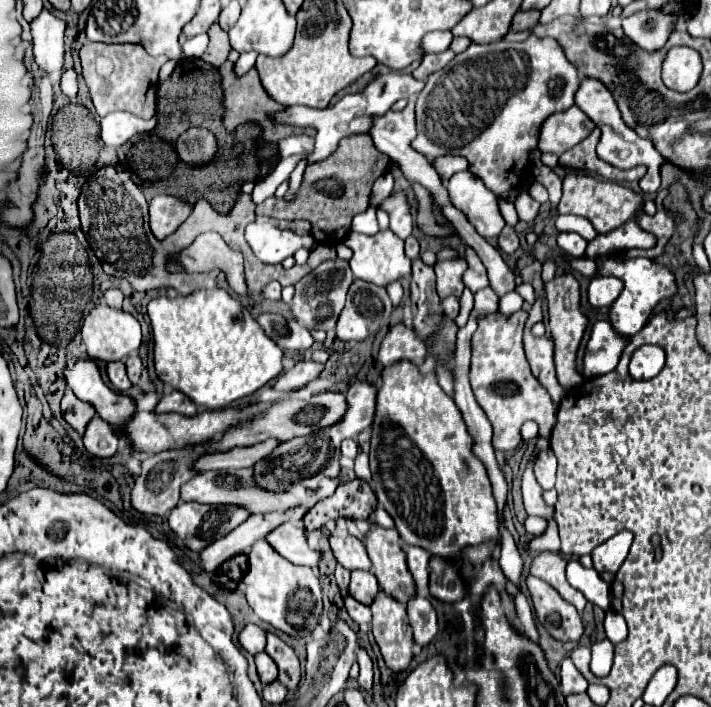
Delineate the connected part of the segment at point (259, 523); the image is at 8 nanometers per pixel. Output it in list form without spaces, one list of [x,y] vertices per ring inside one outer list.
[[[295,506],[289,508],[285,512],[269,512],[269,514],[255,514],[249,516],[249,520],[245,520],[241,526],[237,526],[233,532],[229,532],[227,536],[215,540],[213,544],[209,544],[201,554],[201,568],[207,574],[213,574],[225,560],[237,556],[237,554],[245,554],[249,552],[251,544],[257,542],[259,538],[265,538],[269,532],[273,532],[273,528],[281,526],[287,520],[295,520],[301,522],[305,512],[309,508],[307,506]]]

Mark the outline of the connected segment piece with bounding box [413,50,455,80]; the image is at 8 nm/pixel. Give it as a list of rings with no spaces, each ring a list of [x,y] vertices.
[[[445,50],[441,54],[427,54],[423,60],[421,60],[421,66],[417,70],[413,70],[413,76],[417,80],[427,80],[427,76],[431,72],[437,72],[441,68],[445,68],[451,60],[453,60],[453,50]]]

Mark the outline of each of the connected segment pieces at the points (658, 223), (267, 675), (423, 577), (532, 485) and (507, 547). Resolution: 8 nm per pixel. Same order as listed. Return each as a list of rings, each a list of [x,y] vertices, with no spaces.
[[[659,206],[657,214],[655,216],[647,216],[647,214],[641,214],[639,218],[639,224],[645,232],[651,232],[655,234],[657,238],[657,244],[649,250],[631,250],[631,252],[623,252],[623,256],[629,256],[629,258],[635,258],[635,256],[645,256],[645,258],[657,258],[663,248],[667,246],[667,242],[671,240],[675,228],[677,228],[677,222],[673,218],[671,212],[667,212],[663,206]]]
[[[261,652],[255,656],[255,664],[257,664],[257,674],[259,674],[259,680],[263,684],[269,684],[273,680],[277,680],[277,664],[273,660],[269,660],[269,654]]]
[[[403,544],[403,550],[407,552],[407,564],[409,564],[409,570],[415,578],[417,590],[425,592],[427,584],[429,584],[429,558],[431,558],[431,554],[417,548],[417,546],[409,546],[409,544]]]
[[[533,460],[527,466],[525,474],[523,474],[523,504],[525,504],[525,512],[529,516],[541,516],[541,518],[551,518],[553,516],[553,508],[549,508],[543,502],[543,488],[537,484],[535,474],[533,474]]]
[[[501,526],[501,536],[503,536],[503,540],[501,540],[501,554],[499,554],[501,570],[521,590],[521,582],[523,582],[523,558],[519,554],[519,548],[517,548],[515,540],[509,536],[505,526]]]

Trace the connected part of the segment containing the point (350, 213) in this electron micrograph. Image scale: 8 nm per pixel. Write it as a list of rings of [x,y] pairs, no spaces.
[[[369,134],[347,136],[329,158],[315,162],[305,170],[301,192],[295,202],[285,202],[283,198],[277,200],[275,196],[271,196],[257,206],[257,216],[271,216],[279,220],[307,220],[311,222],[311,234],[319,244],[335,246],[349,234],[353,216],[367,210],[373,182],[381,174],[389,172],[391,164],[393,160],[389,160],[389,156],[381,154],[373,146]]]

